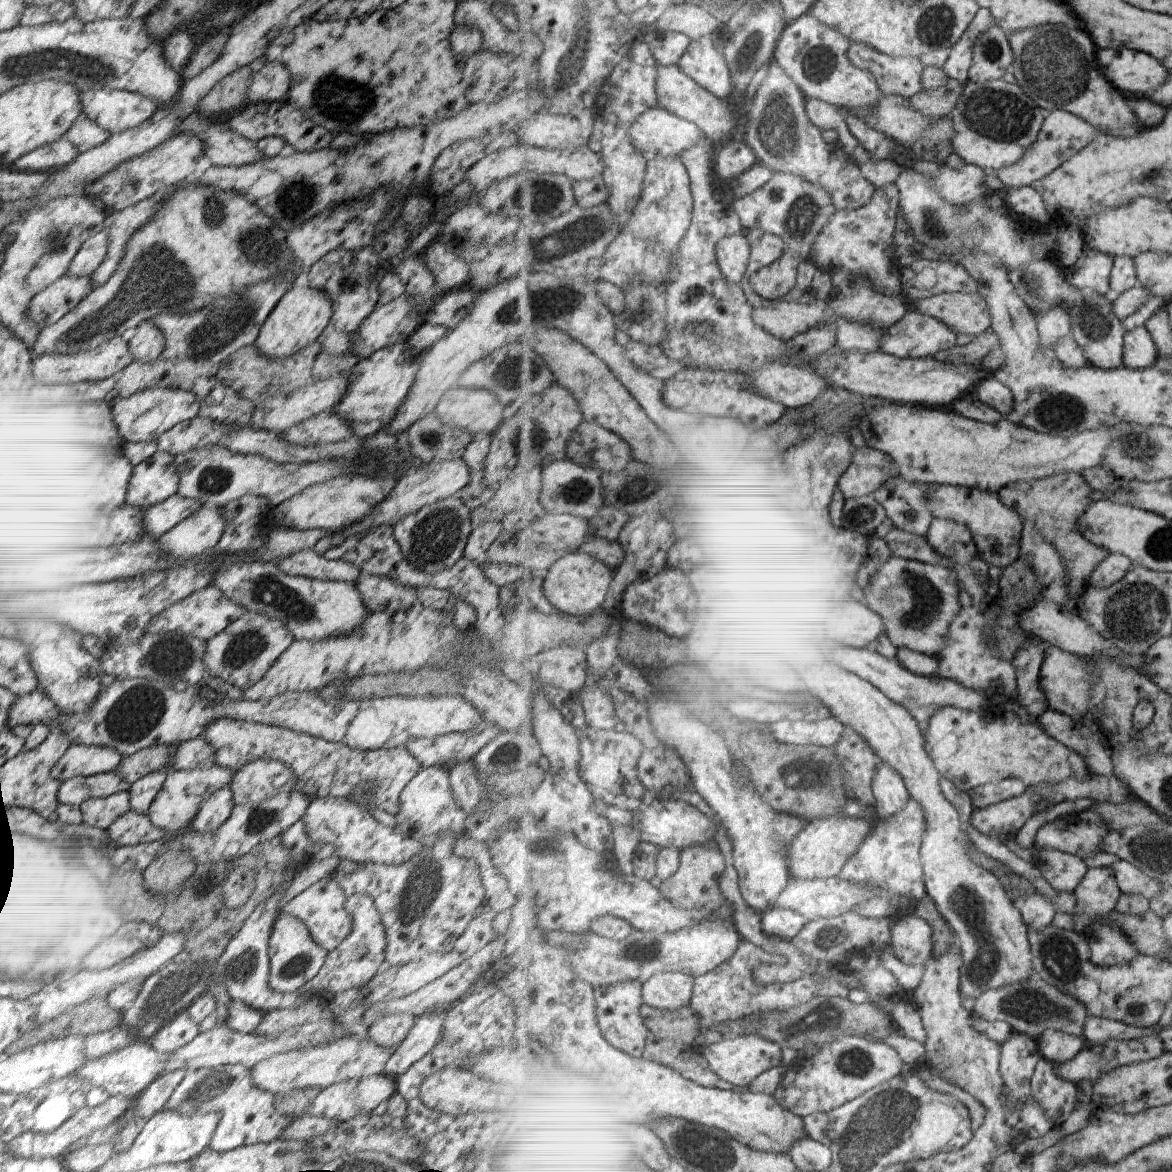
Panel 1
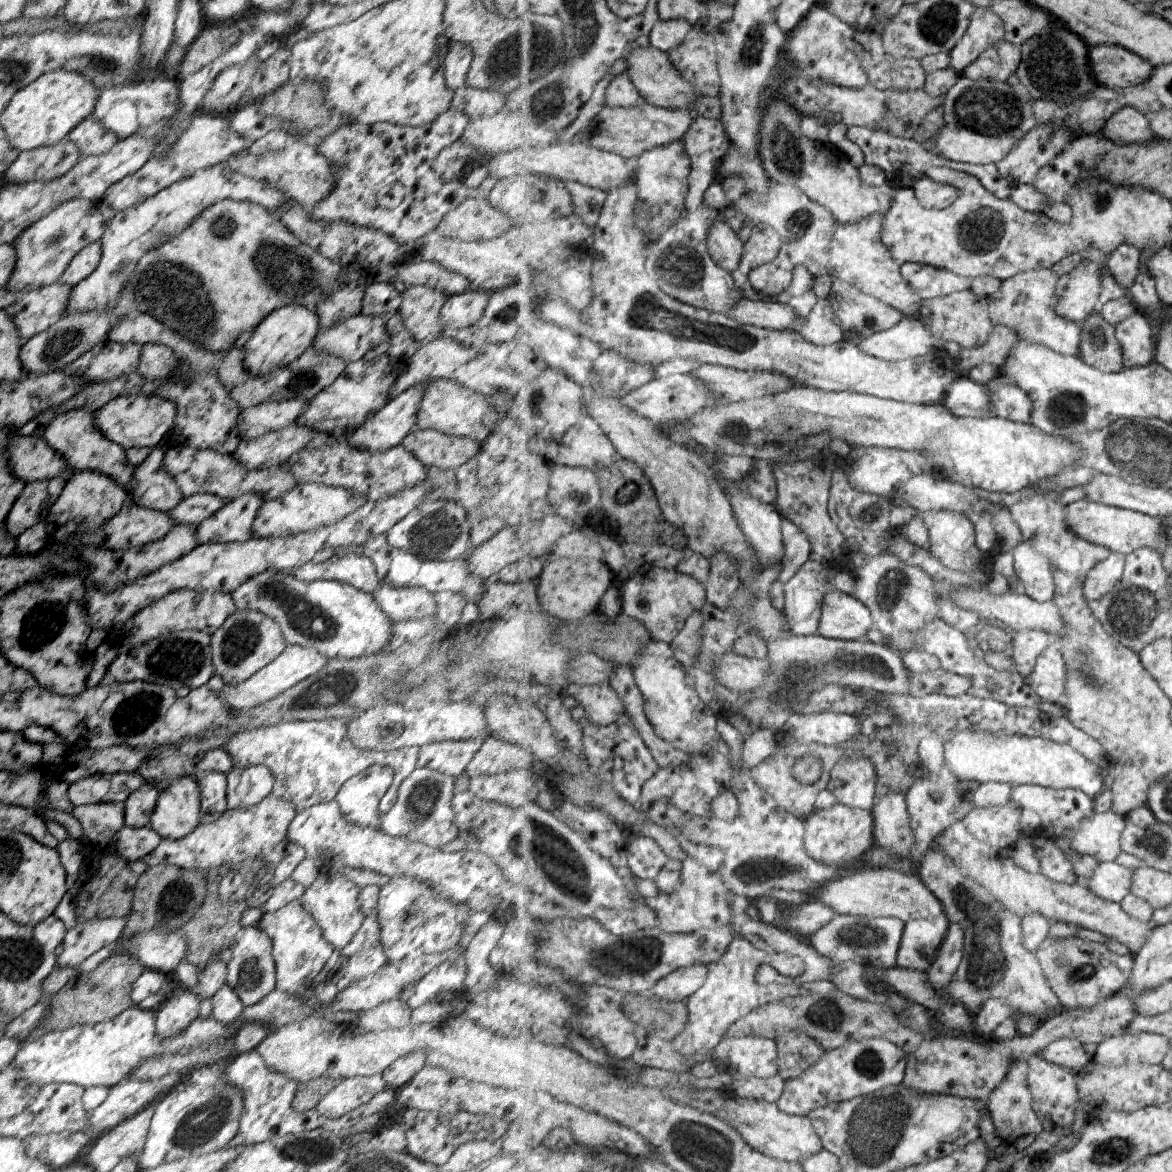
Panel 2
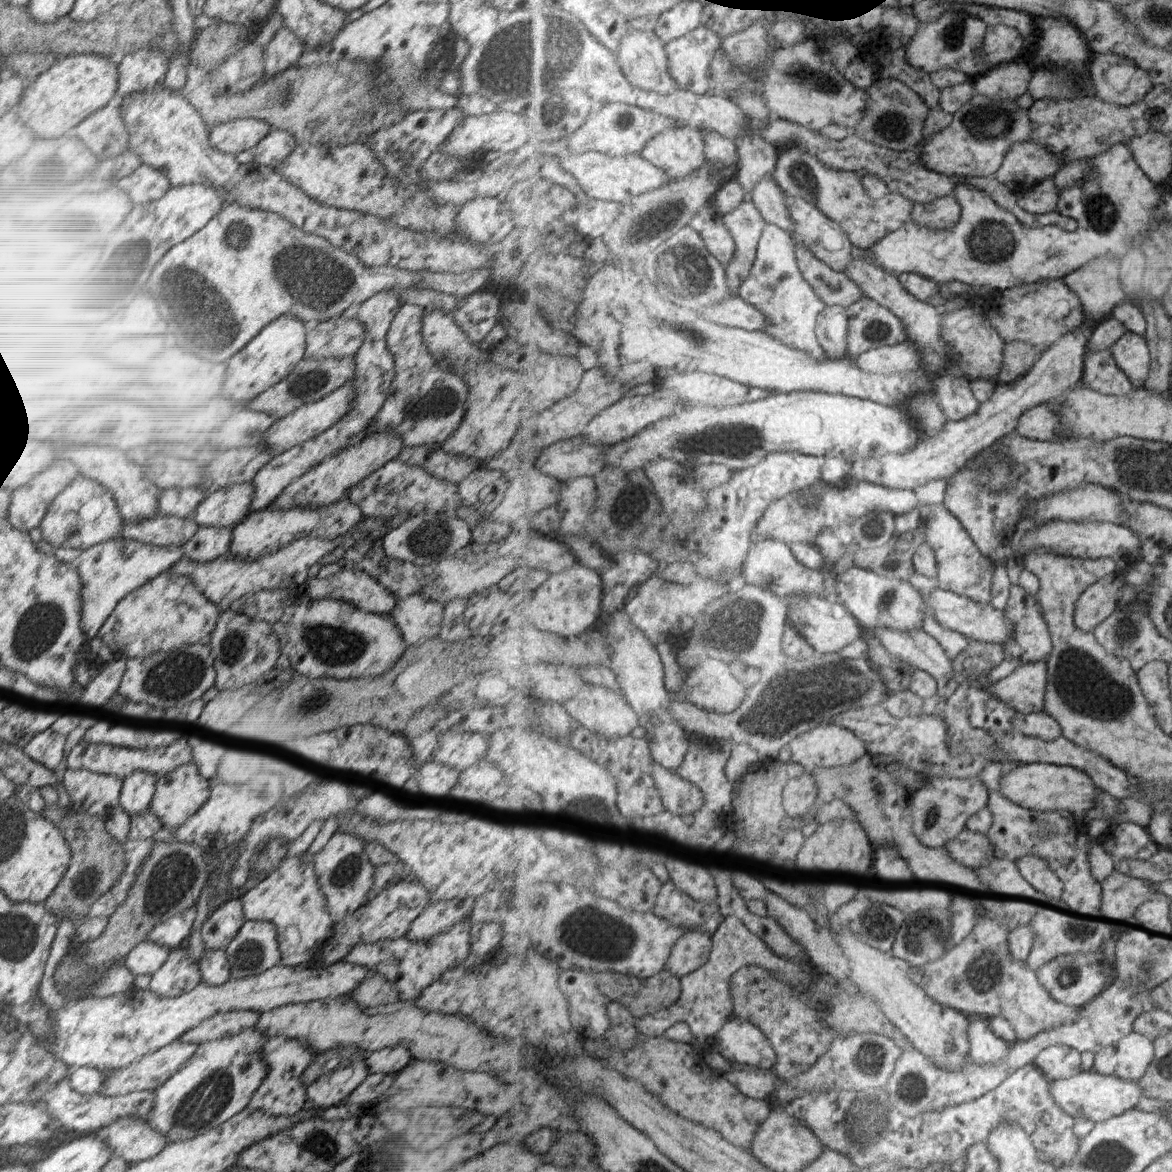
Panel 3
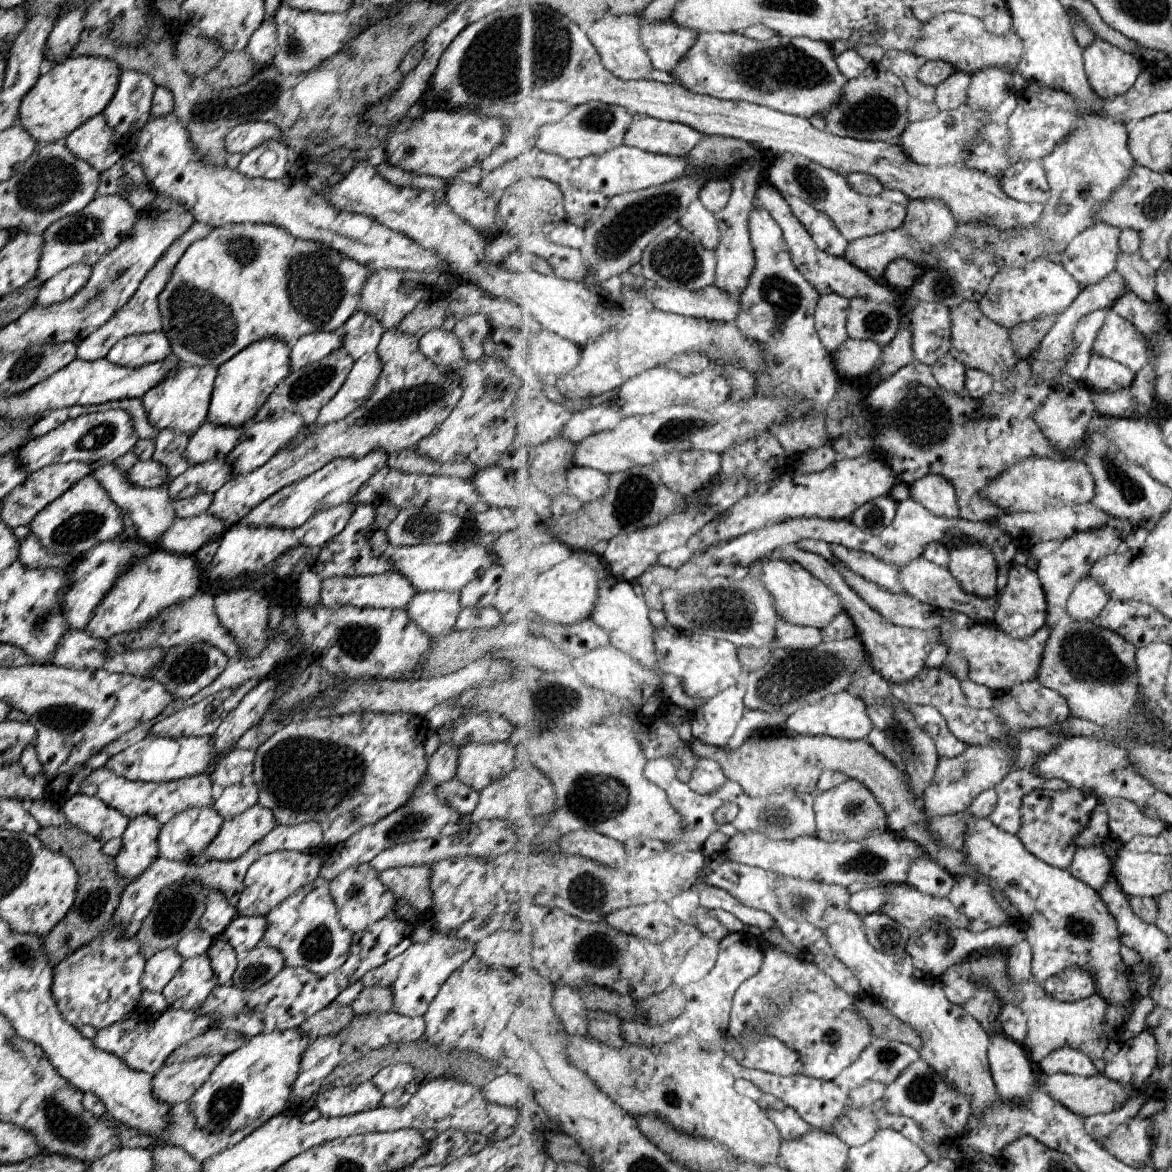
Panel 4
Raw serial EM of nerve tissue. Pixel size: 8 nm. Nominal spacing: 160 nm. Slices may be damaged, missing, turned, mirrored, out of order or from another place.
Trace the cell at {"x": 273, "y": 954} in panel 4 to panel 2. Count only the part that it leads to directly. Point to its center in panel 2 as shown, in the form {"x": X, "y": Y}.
{"x": 251, "y": 974}

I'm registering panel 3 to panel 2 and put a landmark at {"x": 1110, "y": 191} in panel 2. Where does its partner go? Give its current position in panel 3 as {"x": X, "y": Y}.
{"x": 1118, "y": 206}

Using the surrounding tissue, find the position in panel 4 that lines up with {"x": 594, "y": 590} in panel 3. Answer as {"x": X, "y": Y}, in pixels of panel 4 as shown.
{"x": 597, "y": 576}

